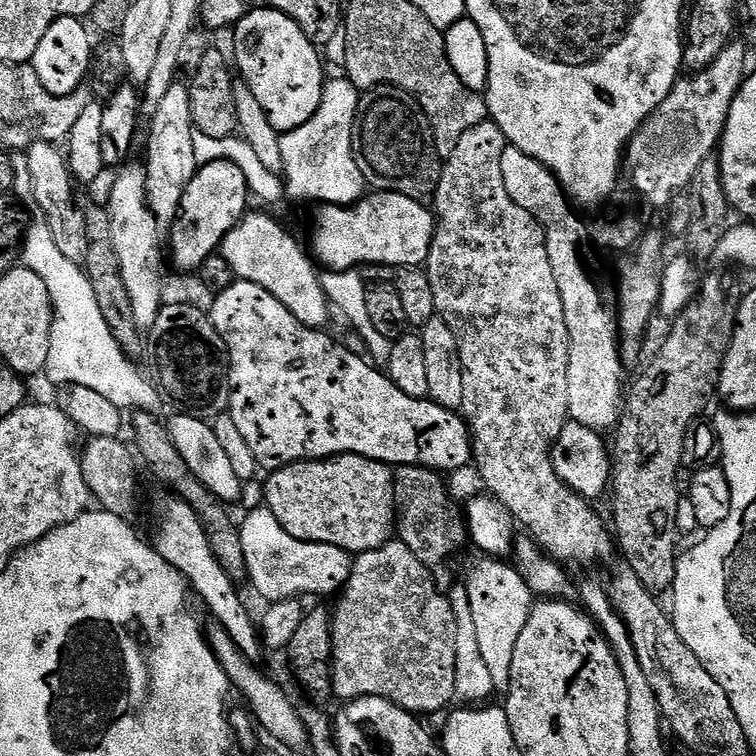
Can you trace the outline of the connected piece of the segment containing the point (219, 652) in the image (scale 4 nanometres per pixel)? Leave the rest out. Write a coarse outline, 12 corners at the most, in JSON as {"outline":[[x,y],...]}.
{"outline":[[219,626],[208,644],[259,727],[300,752],[300,709]]}

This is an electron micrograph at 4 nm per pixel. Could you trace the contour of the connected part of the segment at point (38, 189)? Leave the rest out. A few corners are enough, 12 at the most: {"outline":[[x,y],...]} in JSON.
{"outline":[[27,149],[35,205],[54,243],[83,265],[90,240],[65,153]]}

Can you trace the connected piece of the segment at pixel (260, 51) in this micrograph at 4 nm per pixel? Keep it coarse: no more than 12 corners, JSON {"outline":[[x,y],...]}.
{"outline":[[253,7],[235,67],[276,131],[310,122],[326,83],[295,21]]}

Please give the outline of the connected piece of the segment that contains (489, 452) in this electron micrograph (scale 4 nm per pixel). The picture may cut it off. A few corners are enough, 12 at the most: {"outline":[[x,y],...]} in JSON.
{"outline":[[491,119],[426,261],[489,493],[549,556],[614,536],[562,480],[571,342]]}

